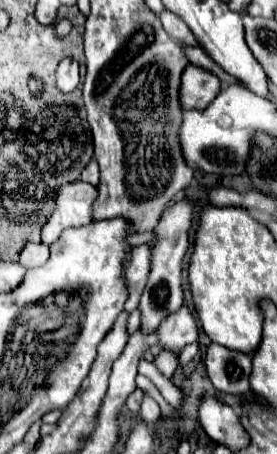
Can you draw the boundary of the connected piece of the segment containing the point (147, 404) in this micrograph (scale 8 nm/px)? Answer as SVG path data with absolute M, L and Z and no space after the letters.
M144 394L140 414L147 423L155 422L161 414L158 403L149 395Z

